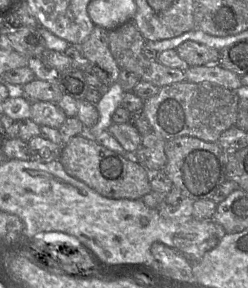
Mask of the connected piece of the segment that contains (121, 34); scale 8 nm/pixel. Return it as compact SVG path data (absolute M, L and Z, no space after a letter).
M133 21L108 31L108 43L119 68L136 74L142 81L161 88L186 80L185 69L164 66L144 55L146 40Z

